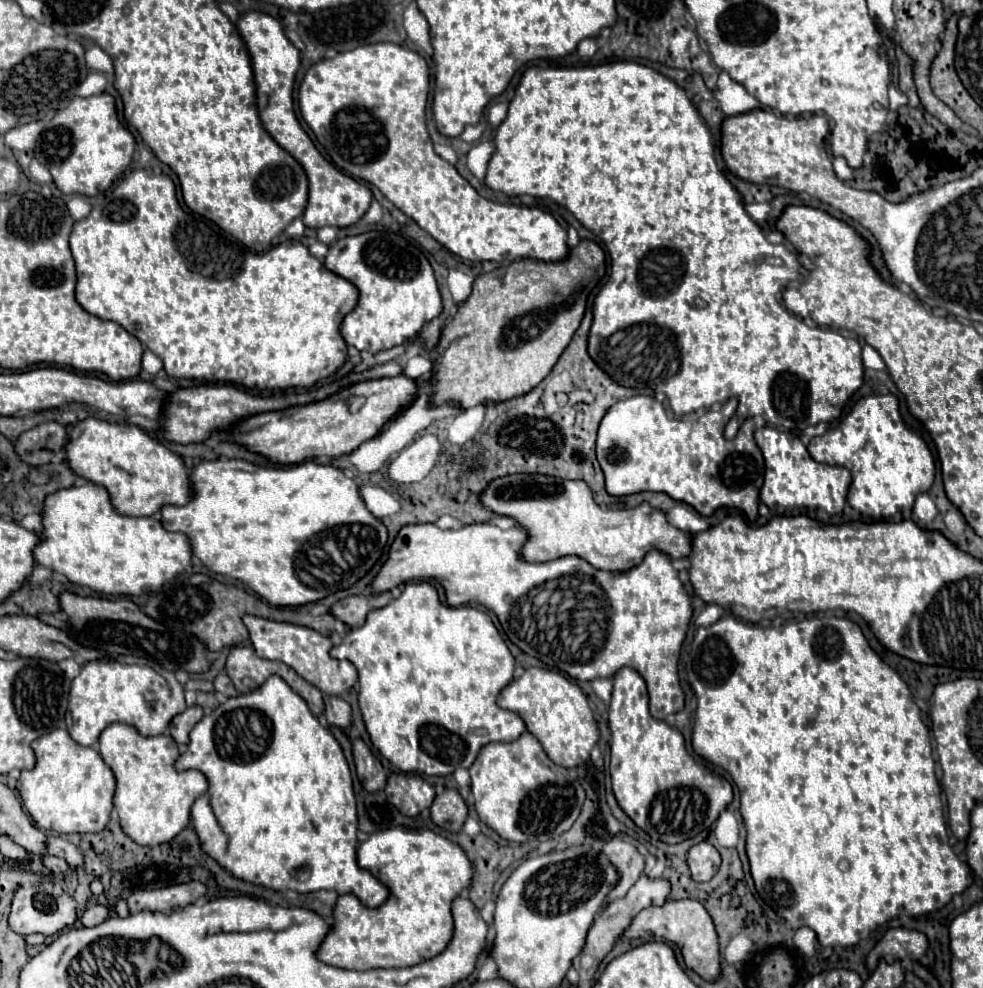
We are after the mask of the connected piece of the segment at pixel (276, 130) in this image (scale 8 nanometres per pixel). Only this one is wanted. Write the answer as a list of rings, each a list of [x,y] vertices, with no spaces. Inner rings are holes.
[[[260,11],[242,13],[236,21],[236,27],[250,53],[254,81],[256,81],[256,105],[258,105],[260,121],[264,129],[272,135],[272,139],[282,149],[286,149],[306,171],[310,191],[308,191],[308,205],[302,215],[304,225],[318,229],[324,225],[348,227],[356,223],[366,213],[372,201],[372,191],[366,185],[342,173],[340,169],[336,169],[332,163],[328,163],[320,155],[320,151],[314,147],[308,133],[302,129],[302,125],[298,123],[294,115],[292,87],[294,87],[298,65],[300,65],[300,51],[288,41],[282,25],[266,13],[260,13]]]

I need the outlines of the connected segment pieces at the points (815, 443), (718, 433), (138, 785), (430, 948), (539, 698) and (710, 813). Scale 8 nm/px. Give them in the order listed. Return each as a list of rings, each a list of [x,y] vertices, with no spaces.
[[[892,393],[886,395],[868,395],[854,403],[850,413],[840,421],[836,429],[828,429],[824,435],[818,435],[810,441],[808,453],[818,463],[842,465],[852,473],[852,483],[848,491],[848,503],[858,509],[862,515],[872,519],[888,519],[904,509],[912,509],[918,493],[926,493],[934,483],[934,459],[926,441],[912,429],[908,429],[900,417],[898,399]]]
[[[646,395],[618,401],[604,415],[596,441],[598,463],[606,475],[606,491],[616,497],[640,491],[662,491],[676,501],[692,505],[704,517],[712,515],[716,507],[726,505],[744,511],[748,521],[756,521],[764,459],[754,441],[754,421],[746,419],[734,441],[724,439],[724,425],[735,414],[737,406],[738,400],[731,398],[718,410],[708,410],[699,418],[698,412],[693,412],[684,421],[670,419],[664,405]]]
[[[112,723],[100,735],[100,755],[116,777],[114,809],[120,815],[120,827],[130,839],[134,839],[140,845],[156,847],[160,843],[172,841],[180,833],[180,829],[184,829],[188,825],[192,803],[200,795],[204,795],[208,789],[208,781],[200,771],[176,771],[174,769],[174,761],[178,757],[178,747],[176,747],[174,739],[166,733],[156,735],[156,737],[142,737],[136,729],[132,729],[128,725]]]
[[[390,827],[386,831],[372,833],[364,843],[360,843],[358,867],[368,869],[390,891],[390,895],[386,903],[376,909],[364,907],[352,895],[340,895],[334,905],[334,923],[316,951],[316,957],[322,963],[358,971],[374,967],[408,967],[432,959],[448,945],[454,929],[450,903],[470,885],[472,879],[470,859],[458,845],[450,843],[448,839],[429,829]]]
[[[530,667],[518,679],[510,681],[498,695],[498,705],[502,709],[518,713],[526,729],[540,741],[546,755],[566,769],[578,767],[588,761],[592,747],[598,741],[598,725],[594,721],[592,709],[588,705],[582,689],[568,681],[558,671]]]
[[[624,667],[614,675],[608,725],[612,731],[610,775],[614,797],[622,811],[652,839],[662,843],[690,839],[708,829],[732,801],[730,783],[688,755],[682,733],[666,721],[652,719],[646,683],[638,671]]]

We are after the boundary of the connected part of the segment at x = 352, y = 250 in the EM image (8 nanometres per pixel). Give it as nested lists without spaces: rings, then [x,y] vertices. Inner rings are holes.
[[[370,231],[370,233],[362,233],[362,235],[354,235],[354,237],[342,237],[330,245],[330,251],[324,261],[326,269],[344,277],[352,285],[356,285],[356,289],[360,291],[356,309],[352,309],[344,317],[342,327],[340,327],[340,333],[348,345],[354,345],[358,351],[366,349],[372,353],[390,349],[390,347],[402,345],[404,341],[414,337],[422,329],[424,323],[428,323],[430,319],[440,315],[442,299],[438,293],[434,271],[432,271],[428,259],[424,257],[422,249],[416,245],[418,243],[414,243],[412,239],[402,237],[398,233],[390,233],[390,231],[380,231],[380,233]]]

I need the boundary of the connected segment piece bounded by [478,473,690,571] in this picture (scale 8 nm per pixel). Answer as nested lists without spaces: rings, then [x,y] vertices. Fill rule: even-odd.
[[[530,473],[504,475],[504,477],[492,479],[484,487],[484,491],[478,495],[478,501],[482,503],[484,509],[496,515],[512,517],[526,531],[528,539],[520,551],[520,557],[526,563],[544,563],[544,561],[552,561],[564,555],[578,555],[596,569],[626,571],[626,569],[636,567],[652,547],[666,553],[672,559],[690,555],[690,537],[684,535],[680,529],[672,527],[666,521],[664,511],[652,509],[648,503],[642,503],[634,509],[602,509],[592,499],[592,489],[580,479],[570,481],[570,479],[560,479],[560,477],[550,477],[550,475],[530,475]]]

